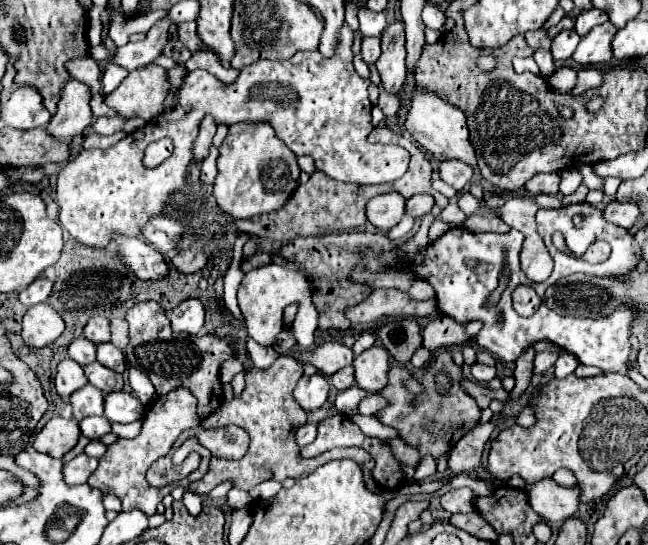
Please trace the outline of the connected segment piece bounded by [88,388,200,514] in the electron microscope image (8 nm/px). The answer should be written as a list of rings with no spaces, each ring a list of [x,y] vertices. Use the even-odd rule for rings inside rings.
[[[178,388],[166,396],[160,396],[156,404],[152,404],[144,420],[142,432],[132,440],[120,438],[118,442],[108,446],[106,454],[100,458],[98,470],[88,478],[88,484],[106,494],[116,494],[122,500],[122,510],[132,510],[138,506],[144,514],[154,514],[156,506],[162,502],[166,494],[170,494],[174,485],[166,485],[160,490],[150,486],[146,482],[146,470],[150,468],[152,462],[156,462],[158,458],[170,452],[172,444],[184,430],[190,430],[198,424],[200,424],[200,416],[196,414],[196,398],[186,388]]]

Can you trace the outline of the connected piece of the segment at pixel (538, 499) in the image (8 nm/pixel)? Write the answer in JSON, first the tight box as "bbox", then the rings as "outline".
{"bbox":[526,478,580,522],"outline":[[[544,478],[536,484],[526,484],[526,494],[532,508],[546,522],[564,522],[578,510],[580,488],[562,488],[552,478]]]}

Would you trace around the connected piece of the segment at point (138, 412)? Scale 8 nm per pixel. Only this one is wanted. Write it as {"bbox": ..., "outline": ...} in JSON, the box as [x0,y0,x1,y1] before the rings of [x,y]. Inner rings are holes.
{"bbox":[104,392,144,424],"outline":[[[112,392],[104,396],[104,416],[114,424],[128,424],[140,418],[144,412],[144,406],[138,398],[134,398],[128,392]]]}

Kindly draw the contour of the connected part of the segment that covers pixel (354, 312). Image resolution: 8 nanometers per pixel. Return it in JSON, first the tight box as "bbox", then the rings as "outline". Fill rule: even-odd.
{"bbox":[346,290,436,324],"outline":[[[374,290],[364,302],[346,310],[346,316],[352,324],[376,324],[382,316],[430,316],[434,314],[436,298],[428,300],[414,300],[402,290]]]}

